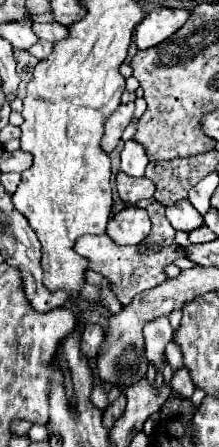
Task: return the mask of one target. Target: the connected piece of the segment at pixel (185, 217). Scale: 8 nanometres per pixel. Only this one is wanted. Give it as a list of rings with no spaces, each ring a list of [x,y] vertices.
[[[183,200],[175,206],[169,206],[167,220],[171,222],[171,226],[175,230],[183,230],[183,232],[191,232],[191,230],[197,230],[199,226],[203,226],[203,216],[191,206],[189,200]]]

